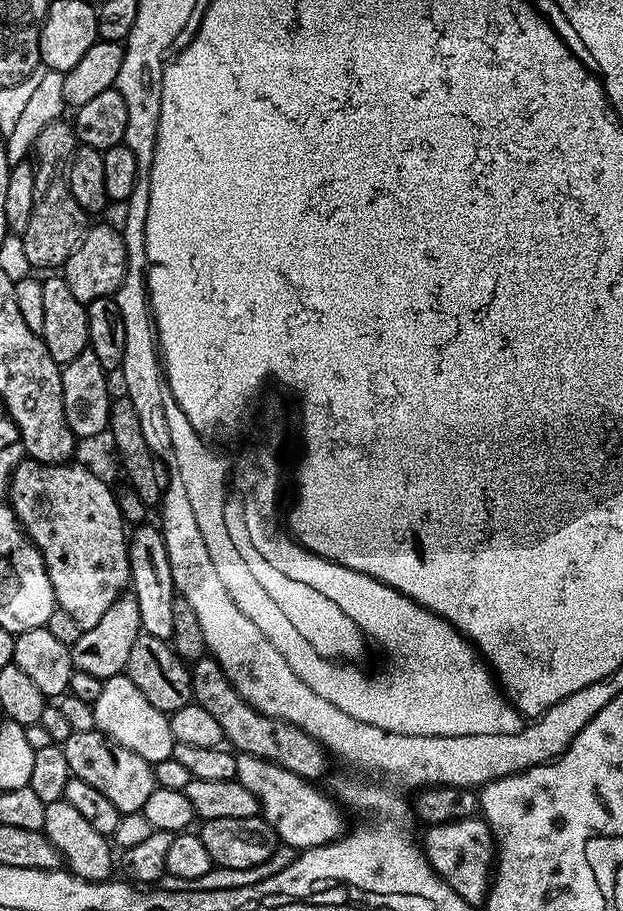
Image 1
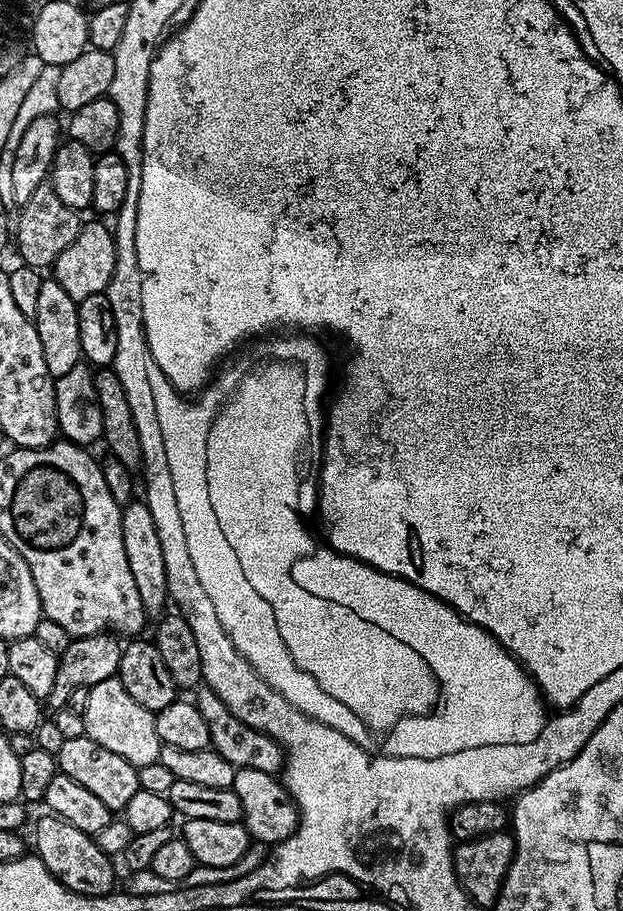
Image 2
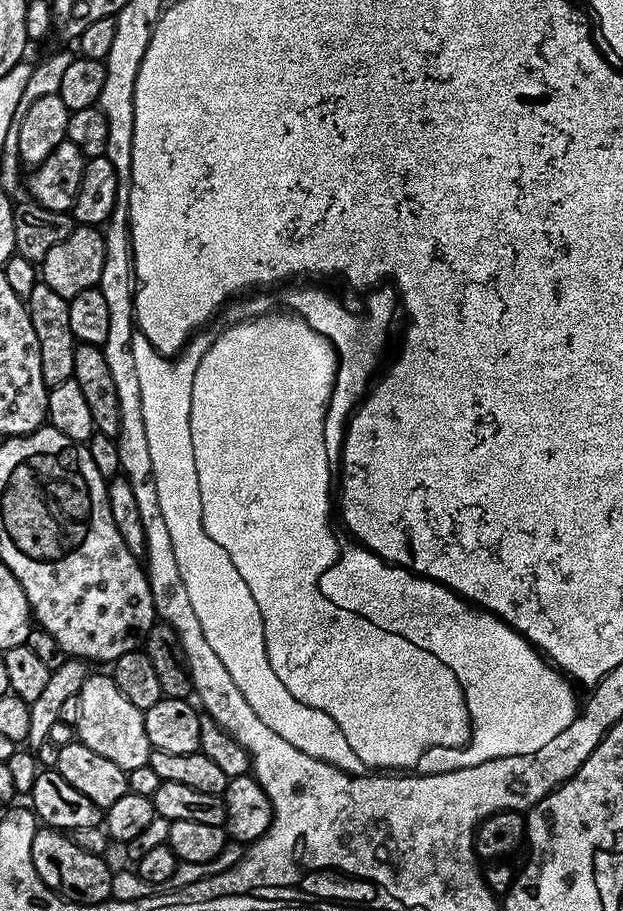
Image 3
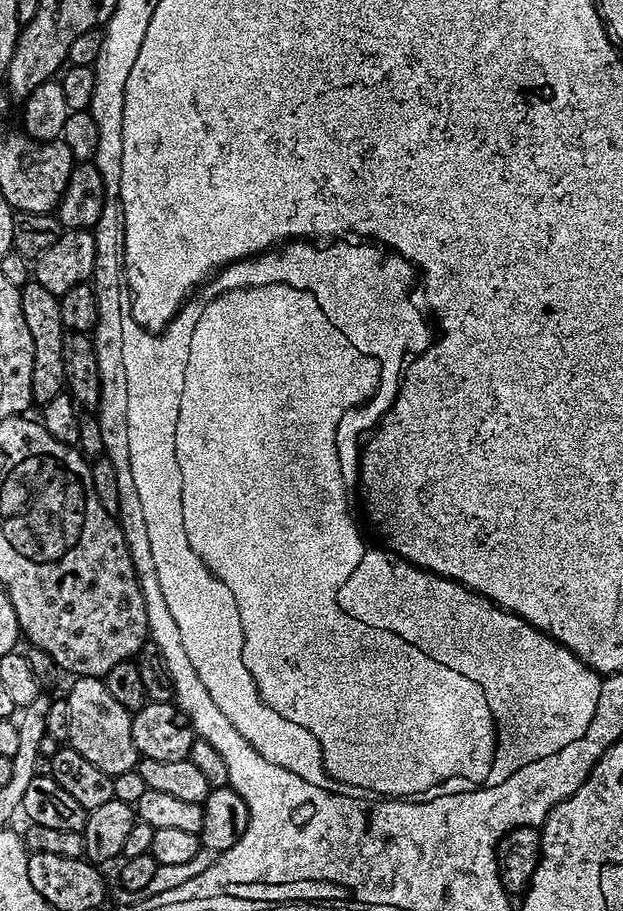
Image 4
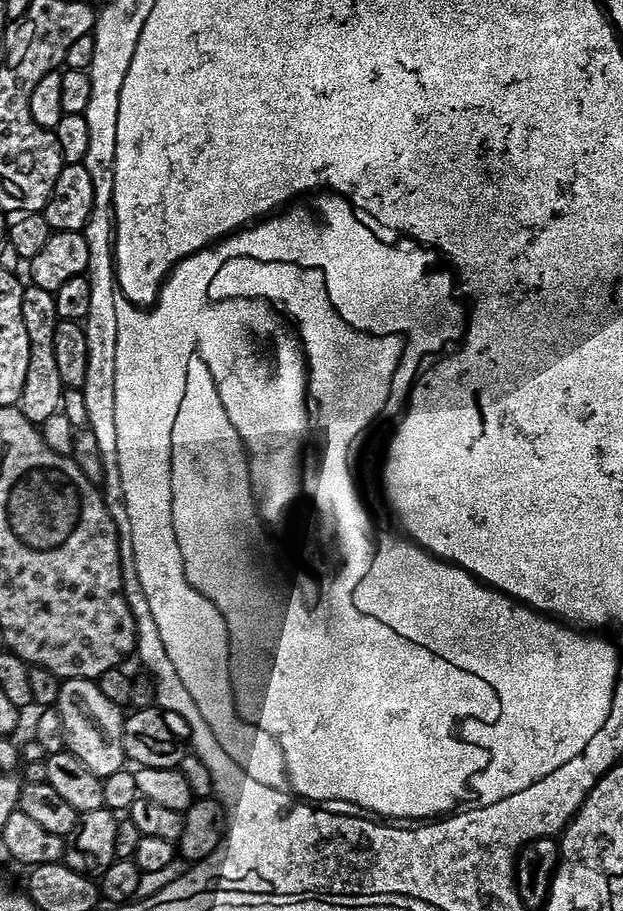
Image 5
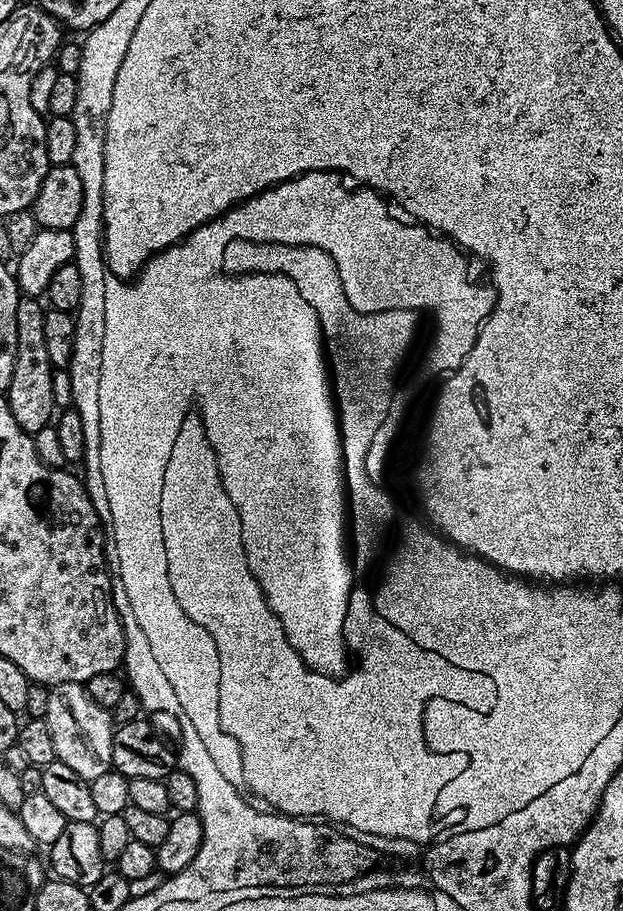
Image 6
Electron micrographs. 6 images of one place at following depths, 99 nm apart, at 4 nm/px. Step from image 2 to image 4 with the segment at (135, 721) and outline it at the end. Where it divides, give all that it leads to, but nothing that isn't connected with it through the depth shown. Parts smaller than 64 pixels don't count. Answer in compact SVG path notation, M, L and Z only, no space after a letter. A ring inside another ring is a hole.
M81 676L71 682L72 689L66 693L71 709L67 743L75 752L82 754L82 758L94 762L94 766L98 766L98 770L102 770L108 776L117 776L126 770L136 768L138 753L132 733L133 713L114 702L114 694L106 690L103 679Z

